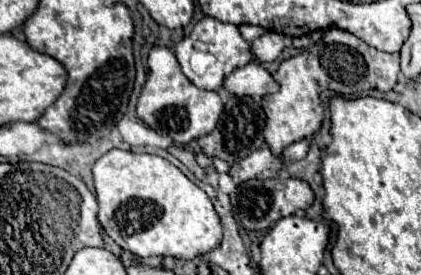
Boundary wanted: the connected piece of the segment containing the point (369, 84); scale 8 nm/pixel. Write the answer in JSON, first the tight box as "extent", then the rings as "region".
{"extent":[262,27,400,155],"region":[[[332,27],[326,31],[326,37],[310,49],[286,59],[274,73],[274,81],[280,89],[274,95],[262,97],[262,109],[266,113],[264,139],[274,155],[280,155],[292,143],[310,137],[322,125],[324,111],[318,99],[322,89],[332,89],[336,93],[356,93],[368,89],[390,91],[398,81],[400,73],[398,53],[380,53],[378,49],[366,45],[362,39],[352,33]]]}

